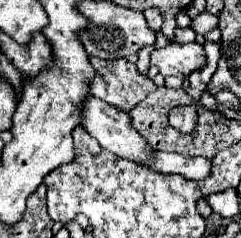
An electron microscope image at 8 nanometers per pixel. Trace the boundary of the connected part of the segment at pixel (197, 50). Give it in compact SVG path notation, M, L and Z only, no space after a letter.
M168 43L162 49L154 49L150 55L150 65L156 65L160 73L166 75L184 75L200 69L204 63L204 49L198 43Z

